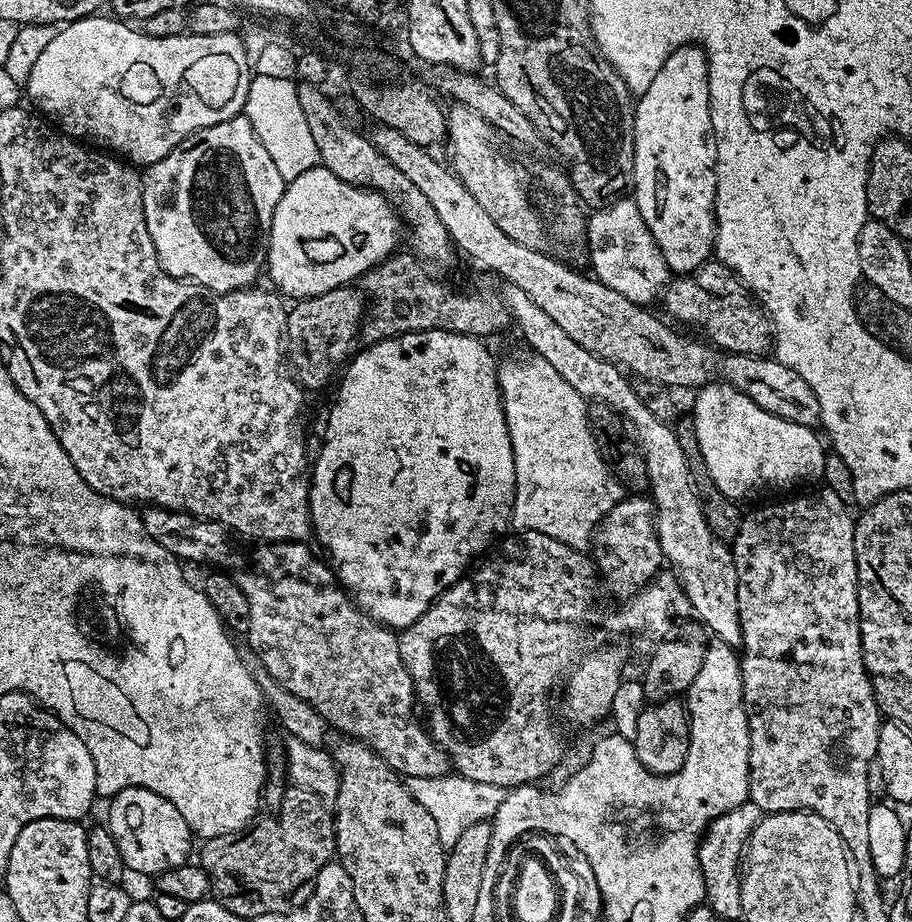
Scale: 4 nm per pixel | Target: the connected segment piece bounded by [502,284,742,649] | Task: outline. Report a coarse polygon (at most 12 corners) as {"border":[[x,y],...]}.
{"border":[[518,286],[529,349],[613,408],[646,462],[660,555],[694,616],[742,645],[732,549],[706,526],[680,437],[617,365]]}

